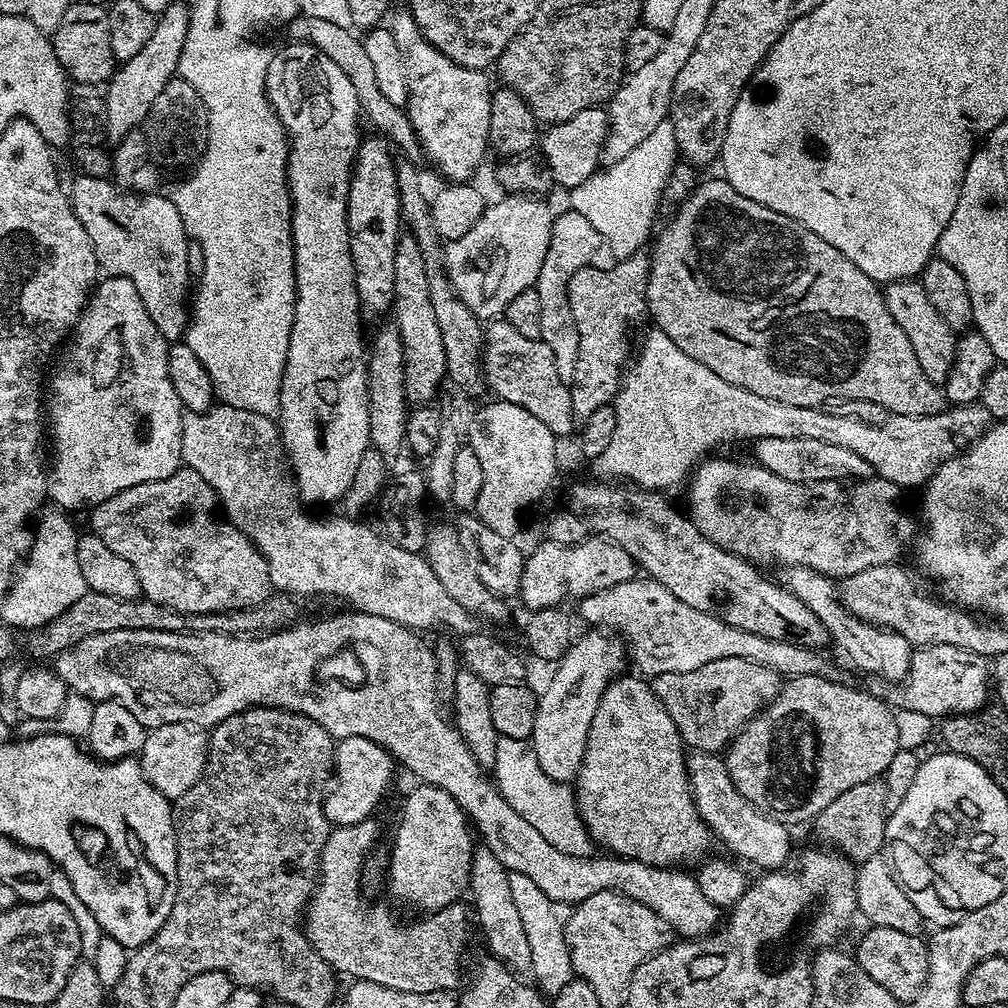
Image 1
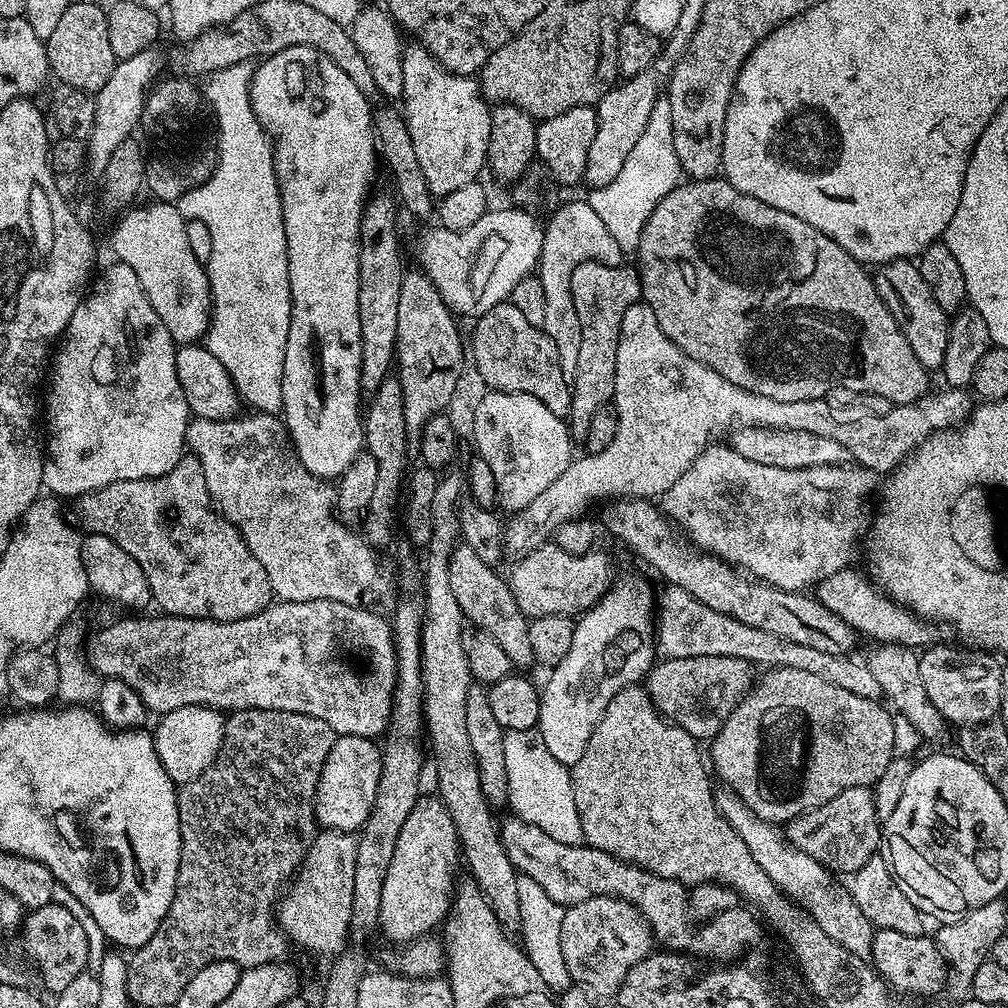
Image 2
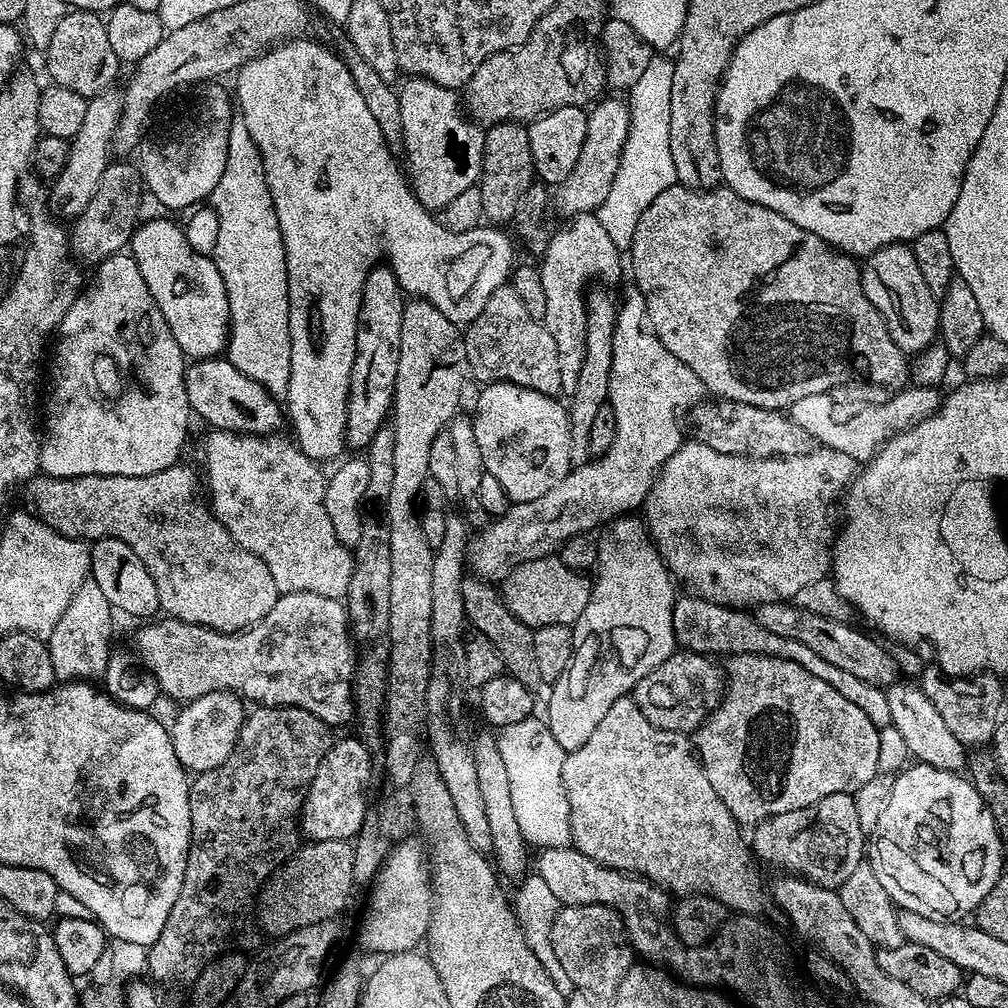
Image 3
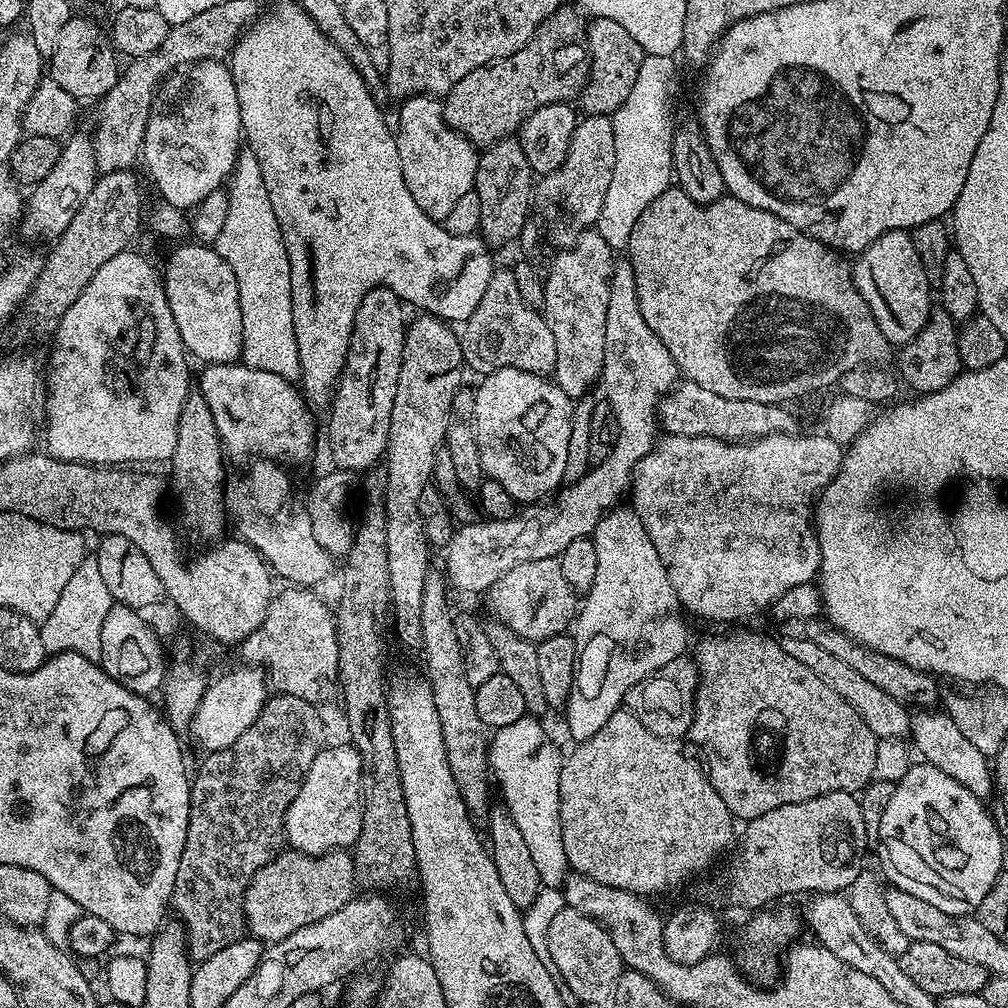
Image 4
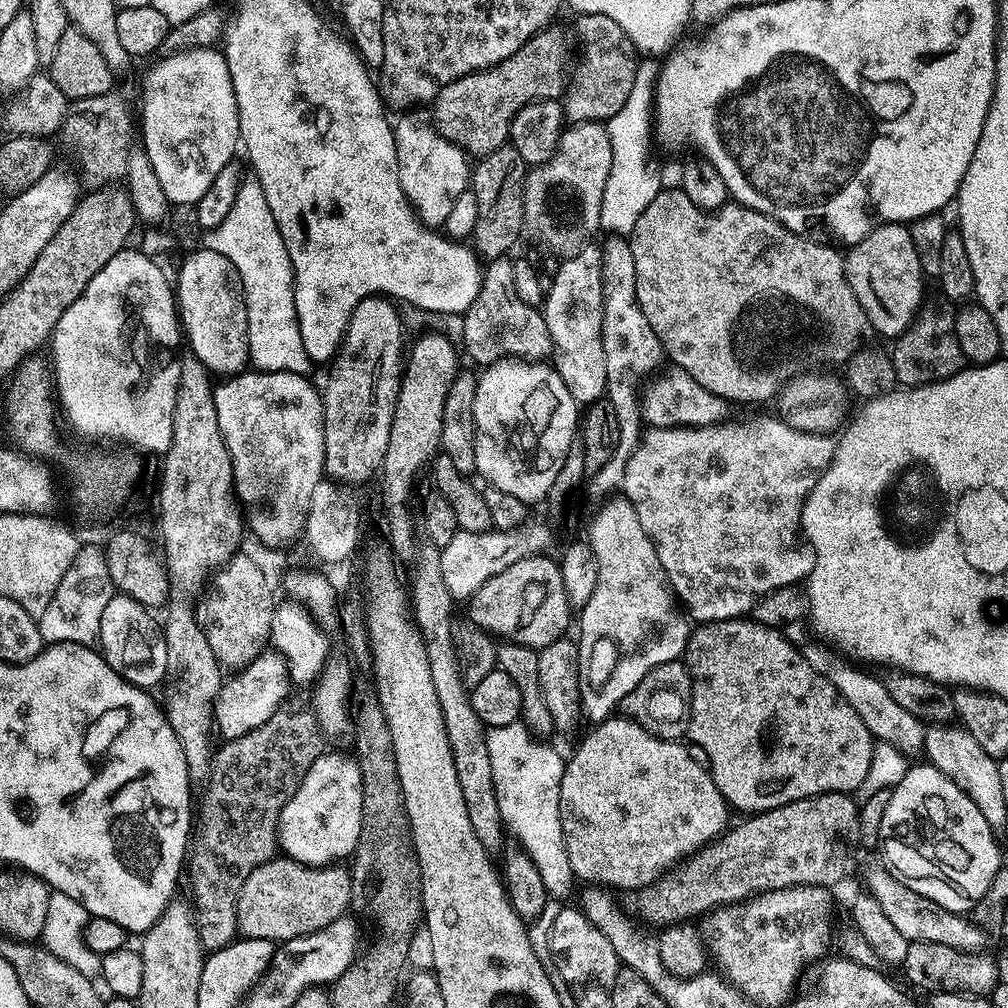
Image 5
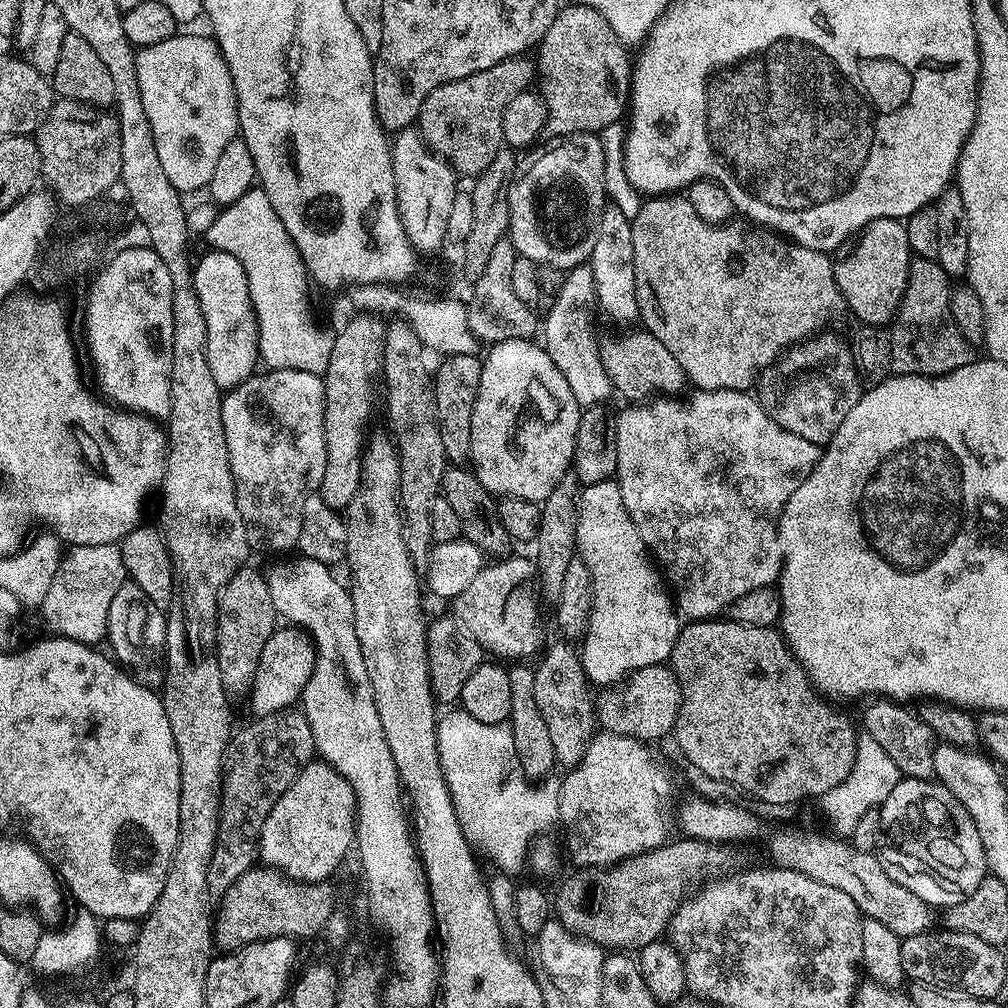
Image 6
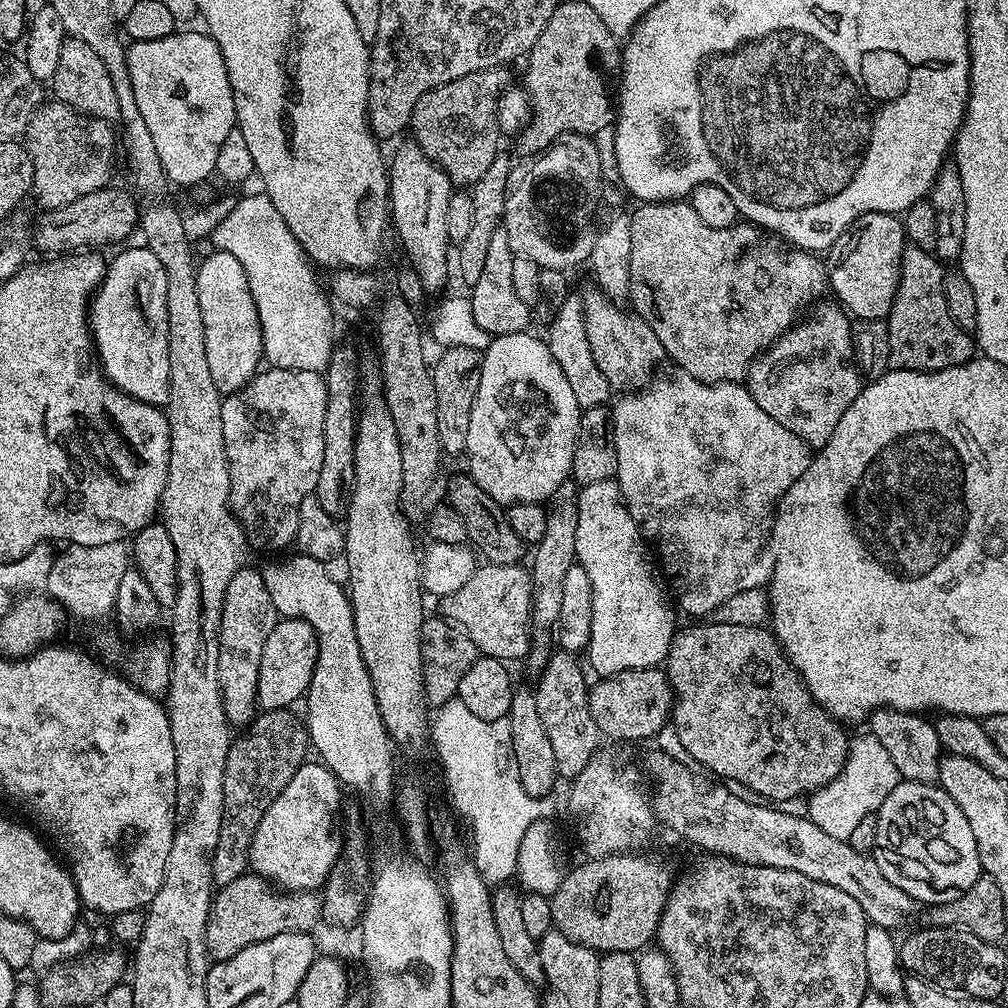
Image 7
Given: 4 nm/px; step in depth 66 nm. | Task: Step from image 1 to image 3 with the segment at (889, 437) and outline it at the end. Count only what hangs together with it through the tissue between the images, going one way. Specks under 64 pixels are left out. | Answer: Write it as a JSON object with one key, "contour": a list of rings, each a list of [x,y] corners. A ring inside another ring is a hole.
{"contour":[[[628,282],[624,288],[624,296],[619,297],[618,307],[616,309],[616,321],[614,322],[614,340],[613,340],[613,358],[610,362],[610,390],[608,391],[608,403],[614,410],[614,418],[618,422],[618,434],[614,434],[614,446],[610,446],[610,450],[606,450],[606,454],[602,454],[599,458],[589,459],[587,464],[572,468],[565,474],[557,485],[551,486],[546,494],[539,495],[538,498],[520,503],[513,503],[506,514],[502,514],[495,522],[489,523],[483,530],[477,531],[471,537],[468,549],[466,551],[466,560],[470,565],[471,571],[480,579],[489,582],[503,581],[504,577],[509,576],[520,564],[525,564],[531,560],[537,560],[543,556],[551,556],[570,538],[575,536],[583,536],[585,534],[595,533],[596,527],[607,525],[609,522],[616,520],[617,517],[623,517],[625,514],[632,514],[643,505],[643,502],[650,490],[652,484],[660,475],[660,469],[664,467],[673,454],[675,454],[680,445],[685,443],[686,432],[680,429],[680,419],[687,417],[691,409],[705,399],[706,389],[704,383],[698,378],[698,374],[694,374],[694,370],[690,370],[690,366],[686,366],[682,362],[678,362],[678,358],[674,358],[674,354],[670,354],[670,350],[666,350],[666,346],[662,346],[662,342],[658,338],[658,334],[654,334],[654,326],[650,322],[650,310],[646,310],[646,298],[642,294],[642,290],[638,290],[635,283]],[[905,386],[893,391],[888,401],[884,404],[874,402],[858,402],[847,399],[835,400],[832,392],[822,394],[806,394],[806,398],[798,398],[786,410],[786,415],[806,434],[810,434],[813,441],[819,442],[825,448],[842,450],[842,454],[850,454],[857,462],[871,460],[873,454],[899,432],[905,432],[919,420],[925,420],[930,414],[934,414],[940,406],[942,392],[939,387],[917,388]]]}

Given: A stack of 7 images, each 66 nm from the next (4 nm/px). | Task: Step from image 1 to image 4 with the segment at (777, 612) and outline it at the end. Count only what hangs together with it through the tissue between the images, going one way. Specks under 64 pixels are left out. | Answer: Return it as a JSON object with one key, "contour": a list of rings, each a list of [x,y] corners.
{"contour":[[[816,618],[807,621],[807,639],[818,642],[818,646],[822,646],[822,650],[828,651],[829,654],[834,654],[834,658],[838,658],[838,662],[846,662],[846,666],[850,666],[850,670],[858,670],[858,674],[862,674],[862,678],[866,678],[866,682],[874,682],[874,686],[878,686],[878,690],[886,690],[886,694],[890,694],[890,698],[894,698],[899,704],[905,706],[917,704],[915,706],[917,709],[932,710],[941,703],[942,692],[941,689],[936,689],[938,680],[933,673],[923,672],[914,666],[906,666],[906,662],[893,656],[878,654],[874,650],[854,642],[833,624],[827,622],[819,624],[820,622]]]}

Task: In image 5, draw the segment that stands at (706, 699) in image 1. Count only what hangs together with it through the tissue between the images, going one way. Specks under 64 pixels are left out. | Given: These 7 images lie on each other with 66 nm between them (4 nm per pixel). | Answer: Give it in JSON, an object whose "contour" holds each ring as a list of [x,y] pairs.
{"contour":[[[671,660],[662,666],[654,666],[626,694],[626,698],[618,708],[627,719],[640,724],[650,734],[663,740],[679,741],[688,731],[688,715],[690,714],[690,698],[692,697],[692,679],[688,669],[680,660]]]}

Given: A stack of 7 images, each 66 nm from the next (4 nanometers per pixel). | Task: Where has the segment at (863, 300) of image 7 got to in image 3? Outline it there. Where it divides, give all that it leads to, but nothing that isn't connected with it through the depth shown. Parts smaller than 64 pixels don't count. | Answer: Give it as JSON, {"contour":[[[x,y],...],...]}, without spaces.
{"contour":[[[908,244],[882,246],[877,252],[873,252],[863,261],[860,277],[866,298],[870,298],[874,310],[882,314],[886,330],[890,330],[890,338],[898,342],[902,351],[915,354],[937,343],[940,331],[940,300],[930,294],[930,286],[926,286],[926,278],[922,278],[922,270]]]}

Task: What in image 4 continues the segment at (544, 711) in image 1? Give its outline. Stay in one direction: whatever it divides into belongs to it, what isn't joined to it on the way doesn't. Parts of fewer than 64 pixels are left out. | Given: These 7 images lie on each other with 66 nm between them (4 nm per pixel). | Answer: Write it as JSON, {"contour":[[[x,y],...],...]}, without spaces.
{"contour":[[[635,512],[628,516],[628,528],[624,528],[624,536],[616,536],[616,544],[604,544],[604,560],[598,563],[594,586],[590,586],[583,597],[574,624],[574,639],[578,649],[576,683],[566,705],[568,732],[573,736],[573,741],[588,740],[598,734],[598,730],[602,730],[602,726],[606,726],[608,719],[624,704],[624,695],[635,684],[642,682],[642,678],[649,676],[654,669],[666,666],[666,662],[685,655],[688,628],[680,617],[681,608],[666,566],[662,558],[658,558],[658,550],[654,550],[654,542],[650,534],[646,534],[642,518],[638,518]]]}

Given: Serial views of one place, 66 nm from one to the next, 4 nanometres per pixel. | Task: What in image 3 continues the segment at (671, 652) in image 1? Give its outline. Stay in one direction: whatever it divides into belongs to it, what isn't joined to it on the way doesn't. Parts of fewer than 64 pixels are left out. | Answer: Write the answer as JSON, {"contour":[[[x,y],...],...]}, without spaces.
{"contour":[[[684,594],[677,599],[672,613],[674,614],[674,634],[677,645],[681,649],[689,652],[703,652],[709,658],[727,658],[738,654],[758,654],[760,652],[764,656],[793,660],[798,662],[798,666],[810,670],[810,674],[830,682],[830,686],[834,686],[834,690],[838,690],[838,694],[842,694],[842,698],[862,706],[862,710],[866,710],[866,714],[870,714],[870,718],[877,726],[892,724],[888,694],[881,685],[856,678],[849,671],[842,670],[842,666],[833,666],[830,662],[826,662],[826,658],[814,654],[814,650],[810,650],[810,646],[806,646],[802,642],[794,642],[794,638],[782,638],[782,634],[773,634],[770,630],[762,628],[751,611],[726,604],[715,604],[712,600],[701,599],[700,596]]]}

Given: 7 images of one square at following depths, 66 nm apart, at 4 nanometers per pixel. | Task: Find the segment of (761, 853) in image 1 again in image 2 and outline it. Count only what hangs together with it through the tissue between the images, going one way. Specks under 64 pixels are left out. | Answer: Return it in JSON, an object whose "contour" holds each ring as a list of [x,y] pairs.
{"contour":[[[720,790],[715,793],[716,808],[726,818],[726,822],[746,842],[746,850],[754,854],[754,862],[766,870],[766,878],[774,882],[780,891],[792,901],[793,904],[809,912],[822,926],[822,930],[829,938],[834,938],[838,946],[846,946],[850,954],[868,958],[872,955],[872,938],[874,926],[858,910],[851,891],[840,884],[835,884],[833,873],[822,867],[813,856],[798,850],[788,843],[788,837],[777,825],[769,824],[767,820],[759,820],[744,802],[732,792]]]}

